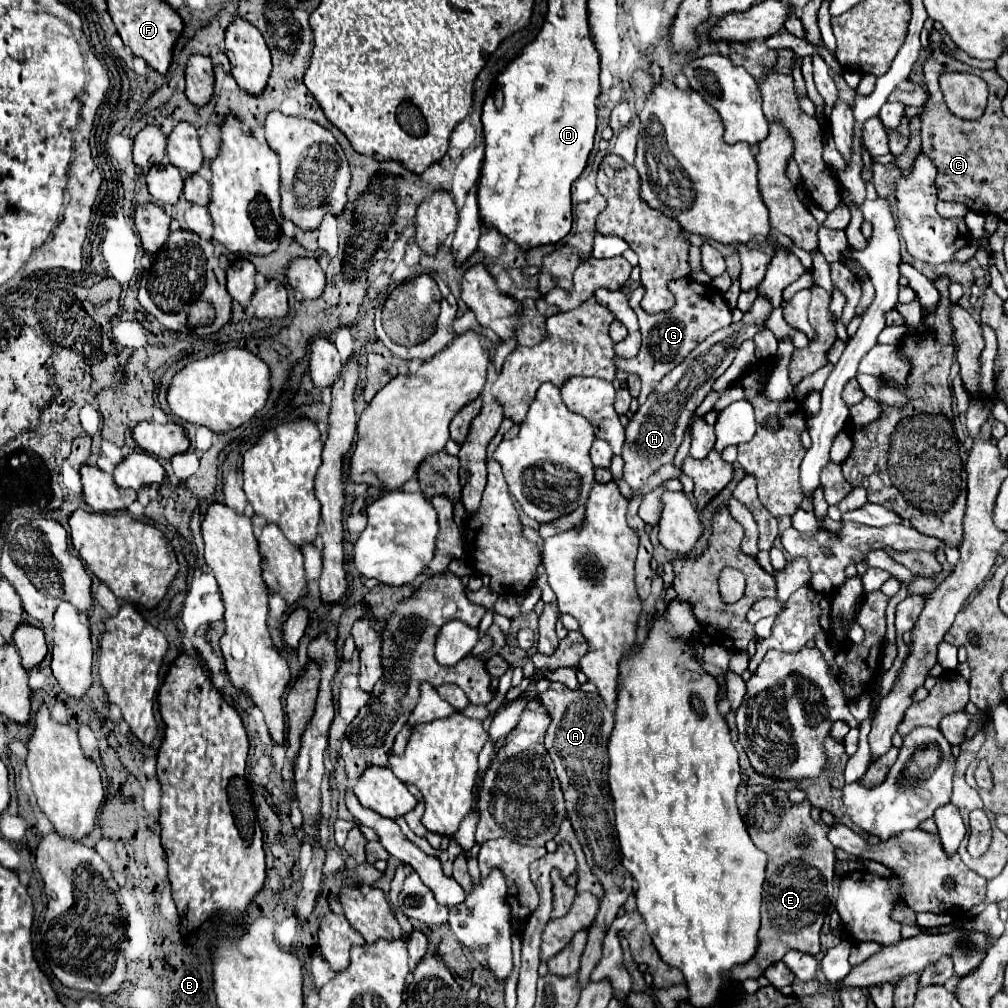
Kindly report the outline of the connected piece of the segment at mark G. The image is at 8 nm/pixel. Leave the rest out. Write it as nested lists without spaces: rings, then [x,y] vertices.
[[[692,278],[672,280],[668,284],[668,288],[676,300],[676,304],[672,306],[672,312],[662,312],[662,314],[644,312],[640,306],[644,288],[636,288],[628,300],[630,308],[638,316],[638,324],[640,324],[640,332],[642,332],[642,348],[640,348],[638,356],[632,360],[618,358],[616,368],[626,370],[626,372],[634,372],[640,376],[640,380],[642,380],[642,392],[638,396],[640,404],[644,404],[644,400],[654,390],[654,386],[672,368],[676,368],[686,358],[686,354],[692,352],[692,348],[696,348],[700,342],[704,342],[712,332],[716,332],[732,322],[732,310],[728,308],[724,296],[720,292],[716,292],[716,288],[706,286],[706,284],[698,284]]]

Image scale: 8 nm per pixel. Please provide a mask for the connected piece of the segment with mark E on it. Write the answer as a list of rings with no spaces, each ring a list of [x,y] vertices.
[[[742,772],[742,792],[738,794],[738,810],[740,816],[744,818],[744,824],[748,828],[748,834],[756,848],[768,854],[768,864],[766,864],[766,882],[764,882],[764,900],[762,900],[762,926],[758,932],[758,950],[756,954],[744,962],[732,968],[726,976],[734,982],[744,982],[748,978],[760,978],[768,966],[778,962],[788,950],[800,950],[806,954],[816,956],[820,952],[820,928],[824,924],[824,916],[830,908],[830,894],[834,892],[834,846],[826,838],[828,826],[818,824],[810,818],[810,802],[802,804],[790,804],[788,794],[780,788],[778,782],[764,778],[758,784],[752,784],[744,772]]]

